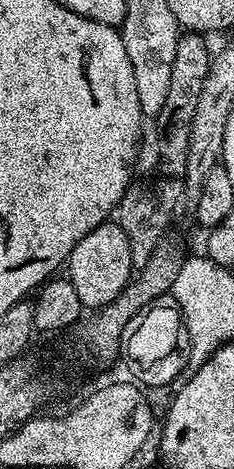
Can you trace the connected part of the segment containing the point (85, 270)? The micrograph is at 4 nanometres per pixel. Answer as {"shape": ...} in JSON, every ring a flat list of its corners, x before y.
{"shape":[[107,219,98,225,70,253,68,279,80,295,80,303,87,310,97,311,112,303,126,289,132,280,136,266,128,243,128,235,113,220]]}

